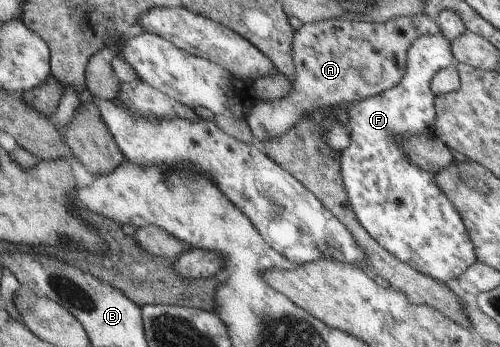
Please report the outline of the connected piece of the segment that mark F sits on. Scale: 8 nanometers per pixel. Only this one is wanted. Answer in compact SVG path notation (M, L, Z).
M440 30L437 35L425 35L415 39L407 51L406 73L397 86L347 106L350 122L353 122L353 126L349 126L353 129L353 146L340 152L344 186L361 226L364 226L390 255L396 256L421 274L429 275L443 283L453 278L458 279L476 264L475 244L463 222L463 216L436 182L436 174L425 171L412 162L411 156L404 150L402 138L415 137L419 133L435 136L436 94L431 82L439 70L454 64L451 47L452 41L446 39Z

